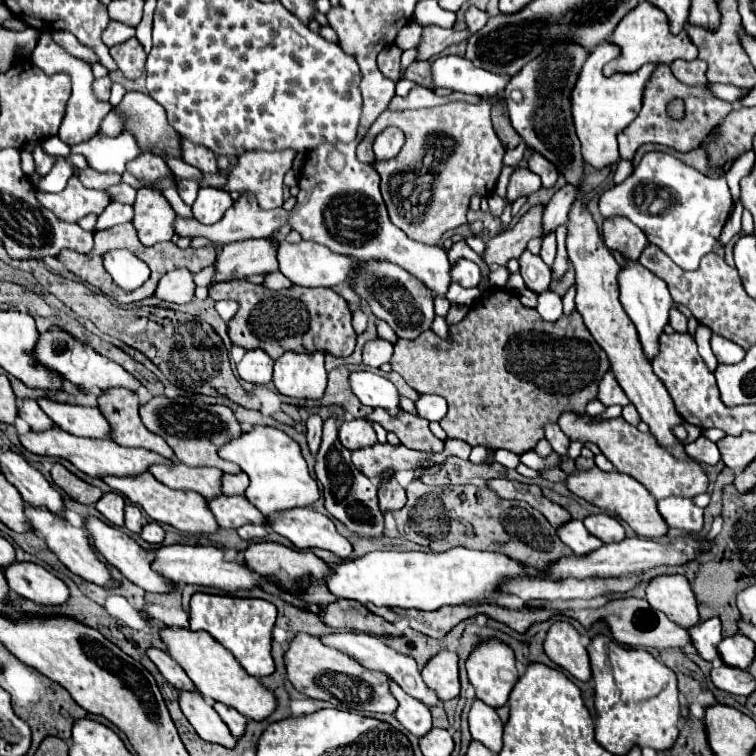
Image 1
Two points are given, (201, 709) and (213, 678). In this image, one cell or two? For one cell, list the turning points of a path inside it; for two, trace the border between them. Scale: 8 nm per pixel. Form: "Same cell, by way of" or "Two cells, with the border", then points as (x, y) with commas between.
Two cells, with the border (198, 693), (201, 693), (203, 698), (206, 698), (208, 701), (212, 701), (215, 712), (227, 724), (231, 734), (238, 739)

